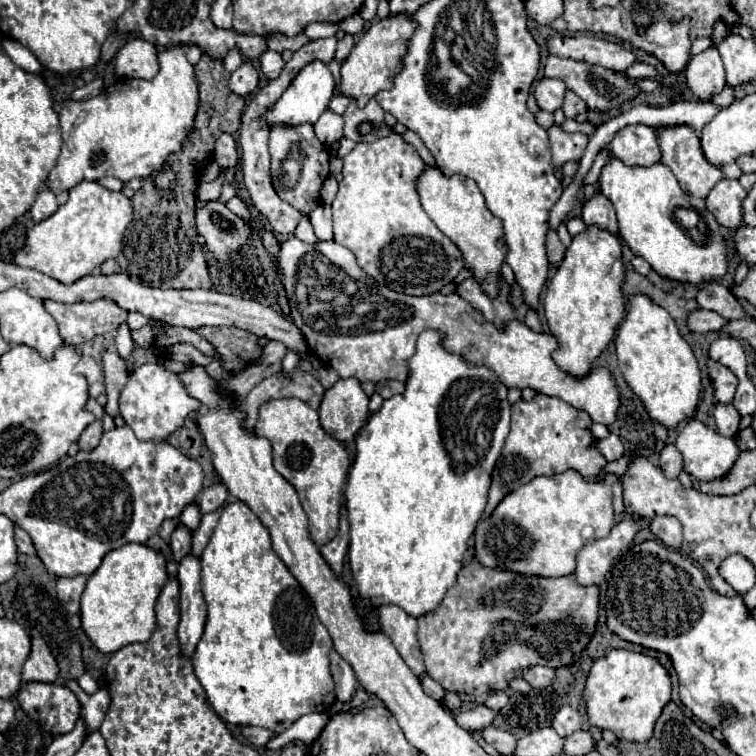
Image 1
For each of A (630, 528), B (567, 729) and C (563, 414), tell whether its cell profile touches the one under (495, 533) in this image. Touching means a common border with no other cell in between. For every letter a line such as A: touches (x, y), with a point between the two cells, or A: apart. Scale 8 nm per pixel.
A: touches (590, 542)
B: apart
C: touches (546, 476)

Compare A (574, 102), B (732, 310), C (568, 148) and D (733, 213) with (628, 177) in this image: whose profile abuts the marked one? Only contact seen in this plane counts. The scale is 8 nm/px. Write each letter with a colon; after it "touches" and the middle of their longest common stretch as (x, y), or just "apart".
A: apart
B: touches (709, 281)
C: apart
D: touches (714, 217)

